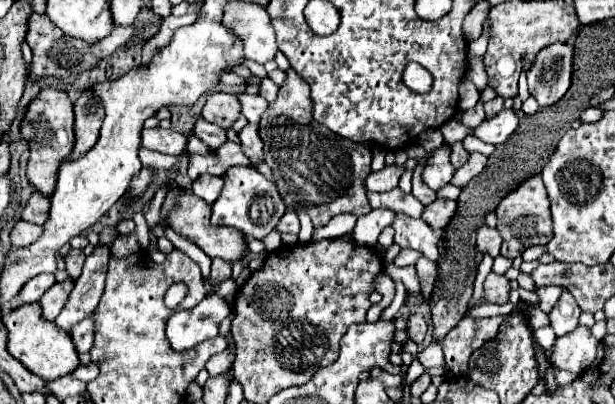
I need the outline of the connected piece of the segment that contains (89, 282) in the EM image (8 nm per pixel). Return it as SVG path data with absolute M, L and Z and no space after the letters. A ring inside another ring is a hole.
M99 243L93 253L85 259L83 273L75 281L75 287L69 295L69 301L61 315L55 319L55 323L61 329L71 331L73 325L77 325L83 317L93 313L97 309L103 287L105 287L105 273L109 265L109 253L111 253L111 243Z

